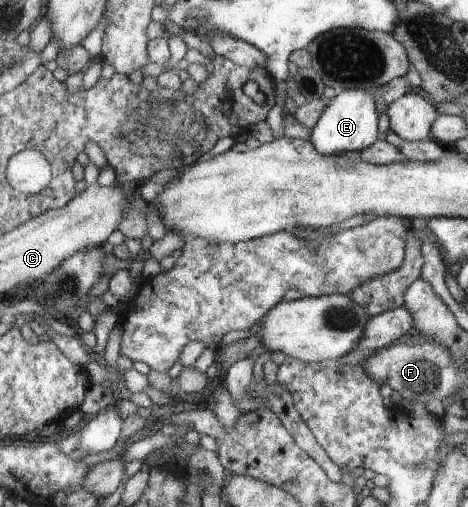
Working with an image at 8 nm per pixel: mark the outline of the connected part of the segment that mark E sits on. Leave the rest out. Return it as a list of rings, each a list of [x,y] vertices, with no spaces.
[[[363,89],[344,90],[329,102],[321,121],[311,130],[311,141],[321,155],[339,155],[371,147],[380,138],[380,119],[374,91]]]

